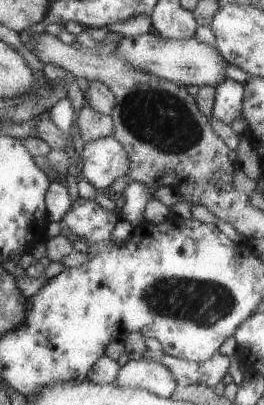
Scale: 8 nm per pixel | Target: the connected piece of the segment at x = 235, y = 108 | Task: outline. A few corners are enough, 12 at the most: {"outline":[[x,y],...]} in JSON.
{"outline":[[225,78],[215,89],[211,120],[242,117],[245,86]]}

